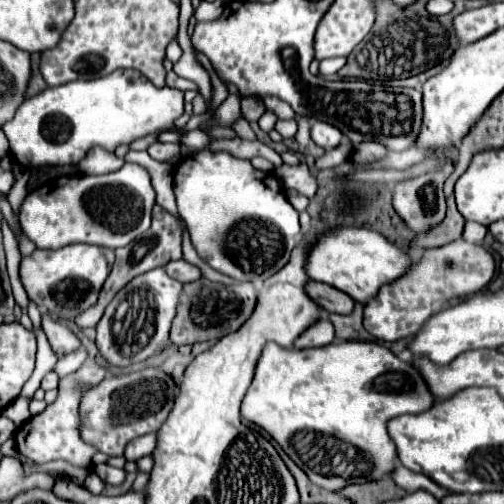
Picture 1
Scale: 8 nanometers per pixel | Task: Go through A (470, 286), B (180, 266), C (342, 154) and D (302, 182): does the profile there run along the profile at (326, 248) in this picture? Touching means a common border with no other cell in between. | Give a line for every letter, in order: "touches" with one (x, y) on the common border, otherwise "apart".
A: touches (390, 283)
B: apart
C: apart
D: apart

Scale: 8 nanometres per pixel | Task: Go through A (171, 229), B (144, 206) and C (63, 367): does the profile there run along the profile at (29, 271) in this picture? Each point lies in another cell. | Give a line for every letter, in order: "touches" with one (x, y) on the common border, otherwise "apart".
A: touches (98, 293)
B: touches (74, 243)
C: apart

